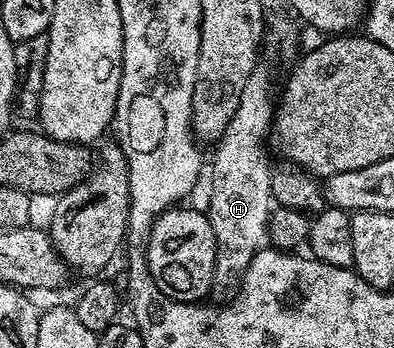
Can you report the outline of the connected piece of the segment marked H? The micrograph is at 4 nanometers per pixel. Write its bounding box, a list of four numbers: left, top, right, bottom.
[206,62,275,303]

